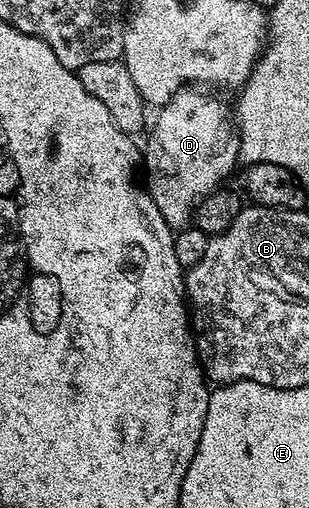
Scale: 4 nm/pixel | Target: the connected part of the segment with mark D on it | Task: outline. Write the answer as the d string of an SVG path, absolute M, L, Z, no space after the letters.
M185 88L178 91L167 104L159 107L157 114L160 115L152 126L148 147L145 150L143 147L142 150L142 166L143 169L144 166L148 169L148 182L146 181L148 195L152 197L154 204L158 205L158 210L173 230L185 229L191 223L197 204L217 189L223 183L220 182L223 178L230 177L236 162L241 161L240 135L233 111L231 114L227 104L219 102L215 96L217 97L215 93L205 92L200 88Z

